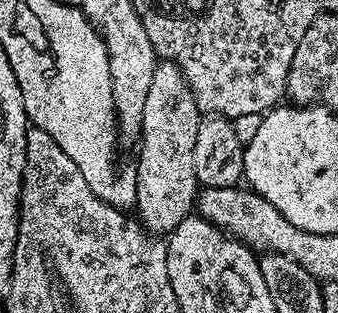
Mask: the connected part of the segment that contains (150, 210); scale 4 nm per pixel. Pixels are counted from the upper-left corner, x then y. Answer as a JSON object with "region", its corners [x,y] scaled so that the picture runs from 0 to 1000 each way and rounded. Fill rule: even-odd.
{"region":[[[464,195],[462,214],[450,230],[444,256],[444,294],[432,304],[432,332],[420,332],[420,422],[414,425],[414,450],[408,476],[414,495],[402,505],[402,543],[396,540],[396,565],[402,575],[402,655],[396,661],[399,693],[408,700],[417,722],[453,754],[494,754],[506,748],[515,728],[527,728],[527,716],[550,693],[571,681],[580,636],[586,629],[586,585],[580,553],[574,550],[574,447],[586,447],[586,396],[595,383],[592,348],[580,339],[574,307],[562,294],[562,281],[550,268],[550,256],[538,243],[538,230],[512,198]]]}

